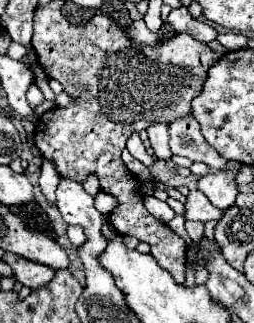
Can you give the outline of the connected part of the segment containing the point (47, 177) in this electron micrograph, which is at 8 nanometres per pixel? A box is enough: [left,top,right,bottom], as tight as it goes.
[39,159,59,203]

